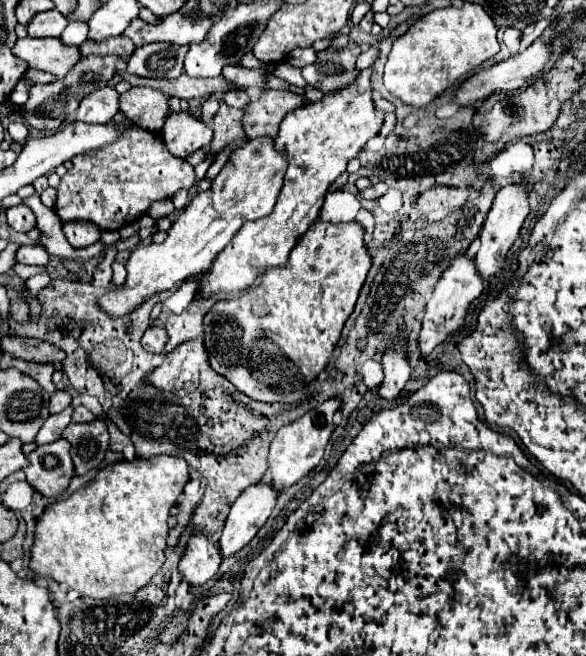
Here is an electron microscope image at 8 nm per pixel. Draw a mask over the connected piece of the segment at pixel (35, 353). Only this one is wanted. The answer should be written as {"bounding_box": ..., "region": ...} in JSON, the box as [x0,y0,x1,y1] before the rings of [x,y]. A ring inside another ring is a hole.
{"bounding_box":[1,335,65,363],"region":[[[3,335],[1,347],[13,357],[37,363],[61,363],[65,359],[65,351],[33,337],[17,337],[17,335]]]}

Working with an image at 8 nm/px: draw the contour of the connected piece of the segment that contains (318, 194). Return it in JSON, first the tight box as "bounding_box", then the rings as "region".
{"bounding_box":[199,69,385,293],"region":[[[365,69],[351,85],[345,85],[343,89],[337,89],[315,103],[307,103],[305,107],[287,113],[287,117],[281,121],[281,131],[275,145],[285,147],[289,169],[285,173],[285,183],[273,213],[243,225],[231,243],[217,255],[211,271],[199,279],[201,291],[237,293],[251,287],[265,273],[265,269],[283,267],[287,263],[289,251],[319,217],[327,189],[383,125],[385,115],[373,105],[369,79],[371,69]]]}

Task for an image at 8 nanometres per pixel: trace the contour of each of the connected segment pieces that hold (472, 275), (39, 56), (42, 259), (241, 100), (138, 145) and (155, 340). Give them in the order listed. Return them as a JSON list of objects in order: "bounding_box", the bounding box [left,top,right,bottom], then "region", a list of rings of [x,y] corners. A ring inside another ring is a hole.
[{"bounding_box":[419,251,483,353],"region":[[[467,251],[453,257],[449,261],[449,267],[439,277],[431,301],[427,303],[427,311],[423,317],[423,329],[419,335],[423,353],[433,351],[437,345],[441,345],[447,339],[447,335],[459,331],[465,325],[465,315],[469,309],[469,303],[475,301],[481,295],[481,291],[483,291],[483,283],[479,281],[479,273],[475,269],[475,259],[469,257]]]},{"bounding_box":[13,37,79,79],"region":[[[23,37],[17,39],[13,45],[15,57],[27,61],[31,69],[43,69],[59,79],[65,77],[65,73],[77,63],[79,49],[67,47],[59,39],[33,39]]]},{"bounding_box":[15,245,49,267],"region":[[[23,245],[23,247],[17,249],[15,259],[17,259],[17,263],[43,267],[49,261],[49,253],[43,247],[39,247],[39,245]]]},{"bounding_box":[223,89,249,109],"region":[[[229,89],[223,93],[223,103],[227,103],[229,107],[237,107],[237,109],[245,109],[249,103],[249,97],[243,89]]]},{"bounding_box":[55,125,193,231],"region":[[[131,125],[119,141],[73,159],[73,167],[57,189],[55,213],[61,221],[91,221],[103,231],[115,231],[145,215],[153,201],[169,199],[175,191],[189,189],[193,183],[193,167],[169,153],[161,133]]]},{"bounding_box":[141,325,167,353],"region":[[[151,325],[141,337],[141,345],[149,353],[163,353],[165,343],[167,343],[167,331],[163,327],[157,327],[157,325]]]}]

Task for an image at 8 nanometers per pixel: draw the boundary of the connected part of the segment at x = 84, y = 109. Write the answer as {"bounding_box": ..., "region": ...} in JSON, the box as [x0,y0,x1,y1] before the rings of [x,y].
{"bounding_box":[77,87,119,123],"region":[[[103,87],[83,97],[77,109],[77,119],[83,123],[107,123],[119,111],[119,93],[111,87]]]}

